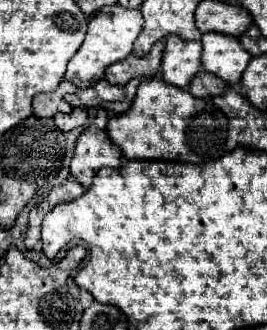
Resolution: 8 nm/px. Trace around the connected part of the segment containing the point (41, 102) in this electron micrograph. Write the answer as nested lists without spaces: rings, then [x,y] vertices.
[[[39,93],[33,99],[33,113],[37,117],[53,117],[55,113],[69,113],[73,107],[61,97],[61,93]]]

